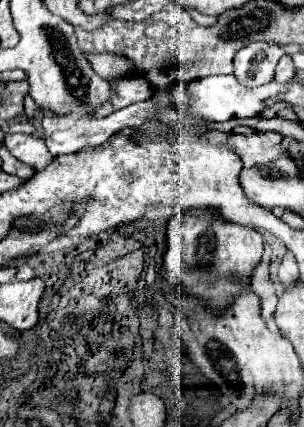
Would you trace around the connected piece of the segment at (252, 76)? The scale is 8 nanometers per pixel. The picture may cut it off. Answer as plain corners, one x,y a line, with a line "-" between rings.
256,42
234,56
234,76
242,86
256,88
274,80
274,70
286,46

